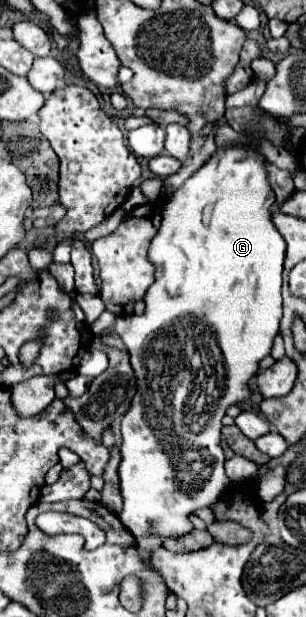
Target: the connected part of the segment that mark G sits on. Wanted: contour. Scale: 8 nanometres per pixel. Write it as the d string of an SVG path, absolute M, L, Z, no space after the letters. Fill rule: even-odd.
M250 134L248 144L228 144L228 146L218 148L210 156L208 162L204 162L178 190L174 190L172 198L164 204L162 226L150 244L148 256L156 266L156 282L148 288L148 292L144 296L146 312L142 316L136 316L136 314L134 316L118 316L116 324L112 328L124 340L126 350L130 352L130 362L132 362L132 368L136 372L136 384L138 384L132 406L130 406L128 414L124 414L124 418L122 418L122 446L120 446L122 460L120 460L120 468L118 468L120 492L122 492L122 500L124 500L124 506L122 506L122 512L118 514L118 518L132 536L164 536L164 538L186 536L194 530L190 518L198 510L216 504L220 498L224 498L228 494L230 480L224 472L226 458L224 458L224 452L220 446L222 416L224 416L228 406L240 404L242 400L246 400L250 396L250 380L258 372L258 362L270 354L272 342L278 334L278 326L280 326L280 318L282 318L280 288L282 288L282 264L284 264L286 242L280 236L280 232L276 230L276 226L272 224L270 208L272 208L276 196L274 196L274 190L268 182L266 158L258 152L256 144L258 144L258 138L254 134ZM166 348L172 356L180 356L180 358L166 358ZM198 348L202 348L202 358L190 358L194 354L194 350L198 350Z

